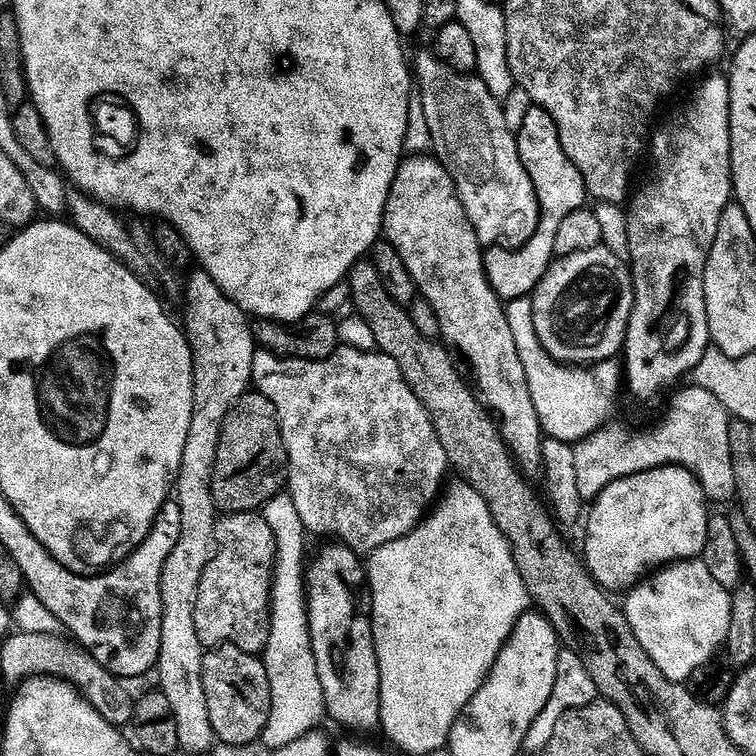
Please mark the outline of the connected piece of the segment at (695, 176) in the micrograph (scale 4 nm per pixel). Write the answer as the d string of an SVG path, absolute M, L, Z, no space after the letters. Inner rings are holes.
M660 136L660 162L662 166L654 166L654 171L660 176L662 182L656 186L647 183L641 187L641 192L631 197L627 207L627 232L629 244L629 265L632 272L631 291L635 298L634 308L629 318L627 341L623 349L624 374L627 389L633 396L642 401L650 401L658 392L670 387L678 380L691 375L698 364L702 362L707 350L712 346L709 334L709 319L706 318L705 292L701 287L688 289L682 296L682 310L690 322L688 339L674 354L660 354L660 340L654 330L660 320L667 314L670 301L676 292L676 280L682 272L701 271L708 260L708 249L712 248L714 238L718 232L718 222L724 211L727 210L734 196L732 184L716 184L708 172L704 172L704 160L700 160L700 152L696 152L696 144L688 140L672 140L668 144L668 136ZM684 203L693 208L684 208Z

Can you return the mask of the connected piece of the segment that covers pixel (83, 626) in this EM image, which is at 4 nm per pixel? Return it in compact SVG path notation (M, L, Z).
M165 501L145 540L141 541L135 550L115 567L116 582L90 582L86 587L77 590L76 598L60 598L57 602L50 600L46 603L48 610L60 620L65 631L78 645L91 652L96 662L118 678L142 677L157 667L163 630L161 574L165 560L178 542L181 532L182 515L177 502Z

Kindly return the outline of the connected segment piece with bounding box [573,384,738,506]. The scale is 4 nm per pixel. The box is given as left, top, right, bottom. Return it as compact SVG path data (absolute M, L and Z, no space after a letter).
M693 384L687 386L688 388L678 391L673 396L668 412L657 422L653 430L632 430L620 423L620 420L614 420L591 437L573 445L578 491L583 502L594 502L609 485L619 480L644 475L654 469L670 467L688 470L694 474L699 479L697 480L699 487L702 488L704 497L709 503L714 502L718 504L716 506L724 506L722 504L730 500L732 502L737 497L738 487L731 454L732 415L710 392Z

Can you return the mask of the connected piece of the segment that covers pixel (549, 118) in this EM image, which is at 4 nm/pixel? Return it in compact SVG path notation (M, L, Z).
M532 106L528 110L524 121L518 125L517 146L518 150L522 150L522 165L525 166L537 192L540 217L544 218L544 224L548 224L548 228L556 228L556 220L574 214L579 208L585 207L590 199L581 174L562 150L556 128L558 121L549 112L544 112L538 107Z

